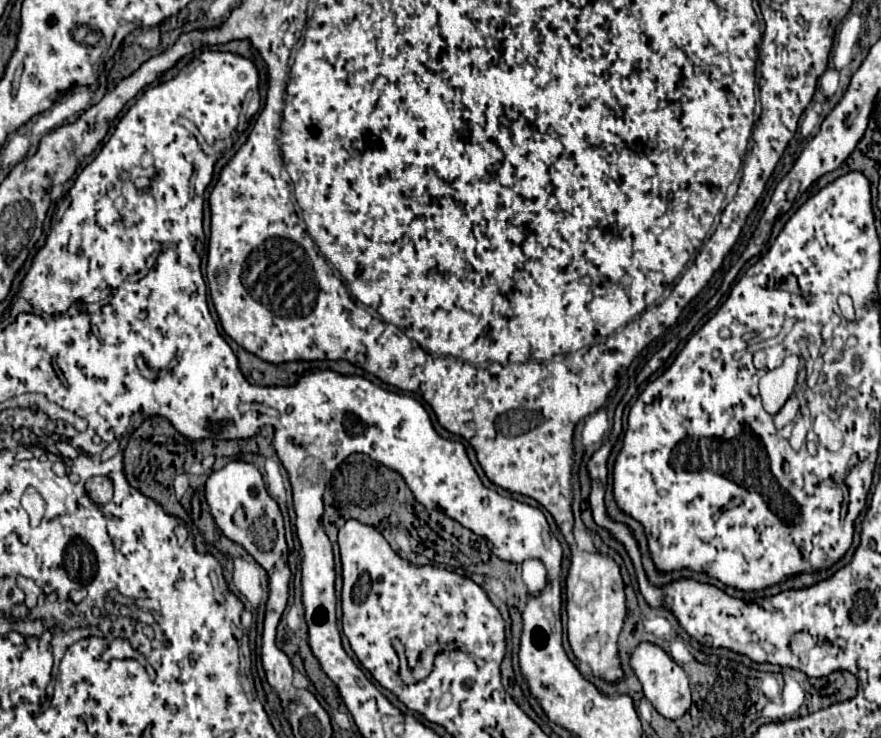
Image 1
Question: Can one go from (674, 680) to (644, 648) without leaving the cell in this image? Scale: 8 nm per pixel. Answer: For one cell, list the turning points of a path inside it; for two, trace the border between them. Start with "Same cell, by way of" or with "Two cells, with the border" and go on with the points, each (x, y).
Same cell, by way of (671, 677)

